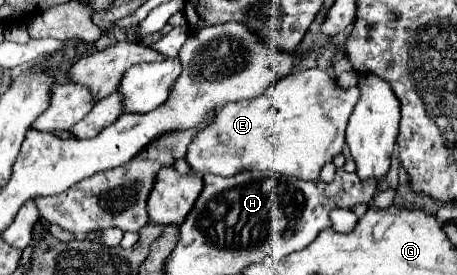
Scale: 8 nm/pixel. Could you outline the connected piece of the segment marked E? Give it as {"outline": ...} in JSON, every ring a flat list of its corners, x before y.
{"outline":[[305,69,291,73,275,85,269,85,263,95,251,99,251,101,237,101,231,105,225,105,217,117,215,123,197,133,193,143,187,151,187,163,191,165,195,175,221,175,231,177,235,173,247,171,247,169,259,169,259,171,273,171,297,179,317,179,323,165,333,163,333,159,343,153,345,147,345,127,349,121,349,115,359,99,359,89,343,89,337,85,337,81,323,69]]}

